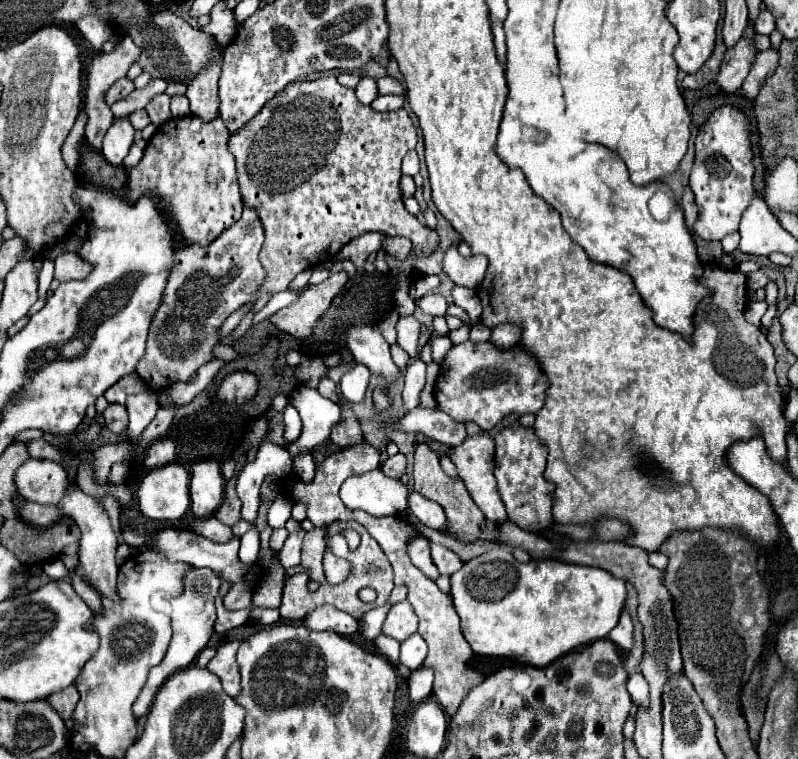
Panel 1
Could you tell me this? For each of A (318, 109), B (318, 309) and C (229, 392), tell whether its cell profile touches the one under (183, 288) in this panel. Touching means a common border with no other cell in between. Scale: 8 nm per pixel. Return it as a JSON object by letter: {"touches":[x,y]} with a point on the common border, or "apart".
{"A":{"touches":[259,251]},"B":"apart","C":"apart"}

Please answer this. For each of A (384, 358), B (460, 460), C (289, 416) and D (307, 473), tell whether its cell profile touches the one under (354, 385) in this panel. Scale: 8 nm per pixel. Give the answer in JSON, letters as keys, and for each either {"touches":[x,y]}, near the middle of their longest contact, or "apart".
{"A":{"touches":[364,365]},"B":"apart","C":"apart","D":"apart"}

